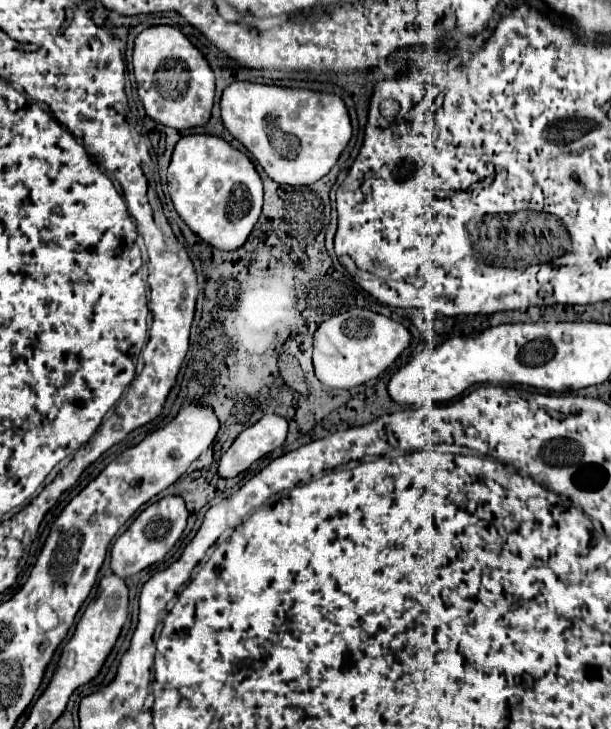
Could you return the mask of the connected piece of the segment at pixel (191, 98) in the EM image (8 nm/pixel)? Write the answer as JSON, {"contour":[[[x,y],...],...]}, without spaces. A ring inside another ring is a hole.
{"contour":[[[151,27],[139,33],[133,51],[133,73],[145,113],[155,123],[177,131],[207,125],[215,97],[215,73],[181,29]]]}

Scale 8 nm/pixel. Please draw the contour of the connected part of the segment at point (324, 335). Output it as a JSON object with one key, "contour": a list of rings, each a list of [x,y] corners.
{"contour":[[[351,309],[319,325],[313,341],[313,367],[317,379],[335,389],[351,389],[383,373],[411,343],[411,333],[397,321],[369,309]]]}

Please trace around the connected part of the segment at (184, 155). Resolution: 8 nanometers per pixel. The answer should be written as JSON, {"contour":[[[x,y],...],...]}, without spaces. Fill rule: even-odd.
{"contour":[[[215,135],[181,137],[167,171],[167,191],[177,215],[205,243],[237,251],[251,235],[263,205],[263,183],[249,157]]]}

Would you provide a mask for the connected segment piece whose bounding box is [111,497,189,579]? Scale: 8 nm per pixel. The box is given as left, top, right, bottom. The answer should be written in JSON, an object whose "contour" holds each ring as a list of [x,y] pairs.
{"contour":[[[163,497],[161,501],[149,505],[145,511],[139,513],[139,517],[131,523],[131,527],[117,537],[117,541],[111,547],[111,569],[119,577],[131,577],[149,565],[161,563],[165,555],[173,549],[173,545],[179,541],[181,533],[187,527],[189,511],[181,497]]]}

